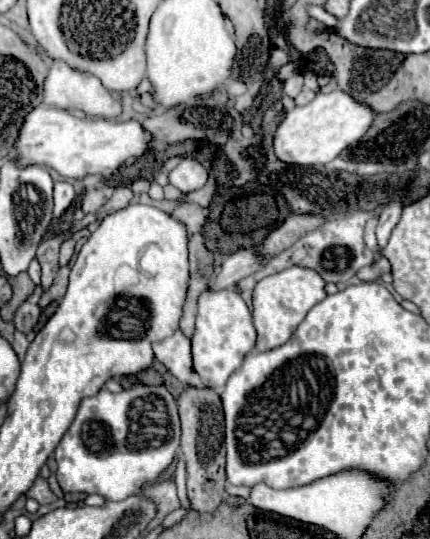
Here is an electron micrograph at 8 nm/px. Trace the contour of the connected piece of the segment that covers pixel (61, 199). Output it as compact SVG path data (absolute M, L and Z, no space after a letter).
M54 182L54 216L60 218L72 204L76 192L68 182Z

